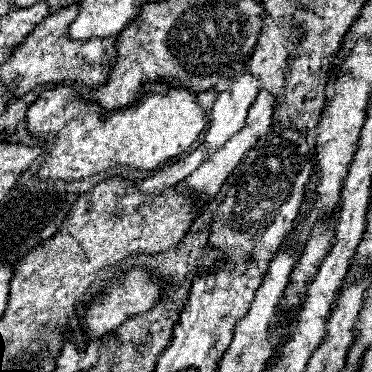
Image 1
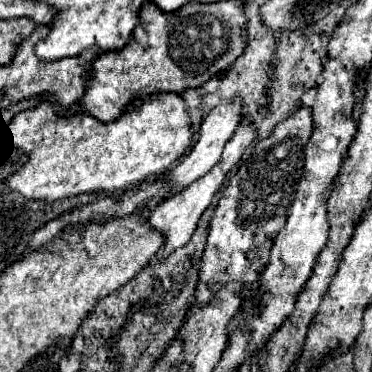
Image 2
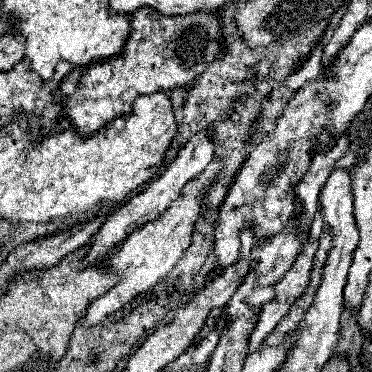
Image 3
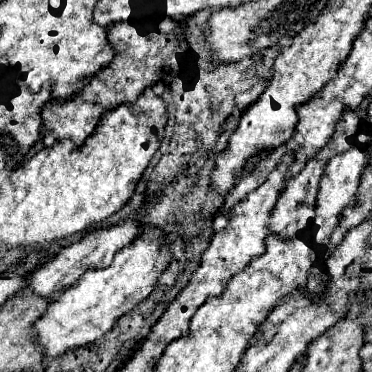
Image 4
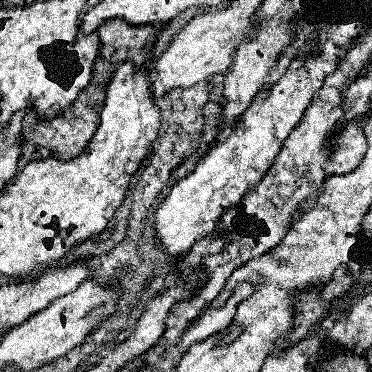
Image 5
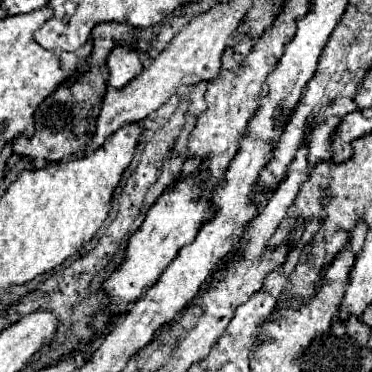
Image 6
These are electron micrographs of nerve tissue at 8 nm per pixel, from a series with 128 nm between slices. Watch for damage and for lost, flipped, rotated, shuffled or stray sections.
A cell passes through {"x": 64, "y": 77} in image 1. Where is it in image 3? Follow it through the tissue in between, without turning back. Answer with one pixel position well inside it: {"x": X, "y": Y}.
{"x": 2, "y": 94}

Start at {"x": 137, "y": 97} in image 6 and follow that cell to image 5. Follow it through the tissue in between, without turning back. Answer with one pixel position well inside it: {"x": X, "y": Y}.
{"x": 205, "y": 47}

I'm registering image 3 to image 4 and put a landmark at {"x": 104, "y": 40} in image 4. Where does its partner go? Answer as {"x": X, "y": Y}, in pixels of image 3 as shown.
{"x": 104, "y": 40}

